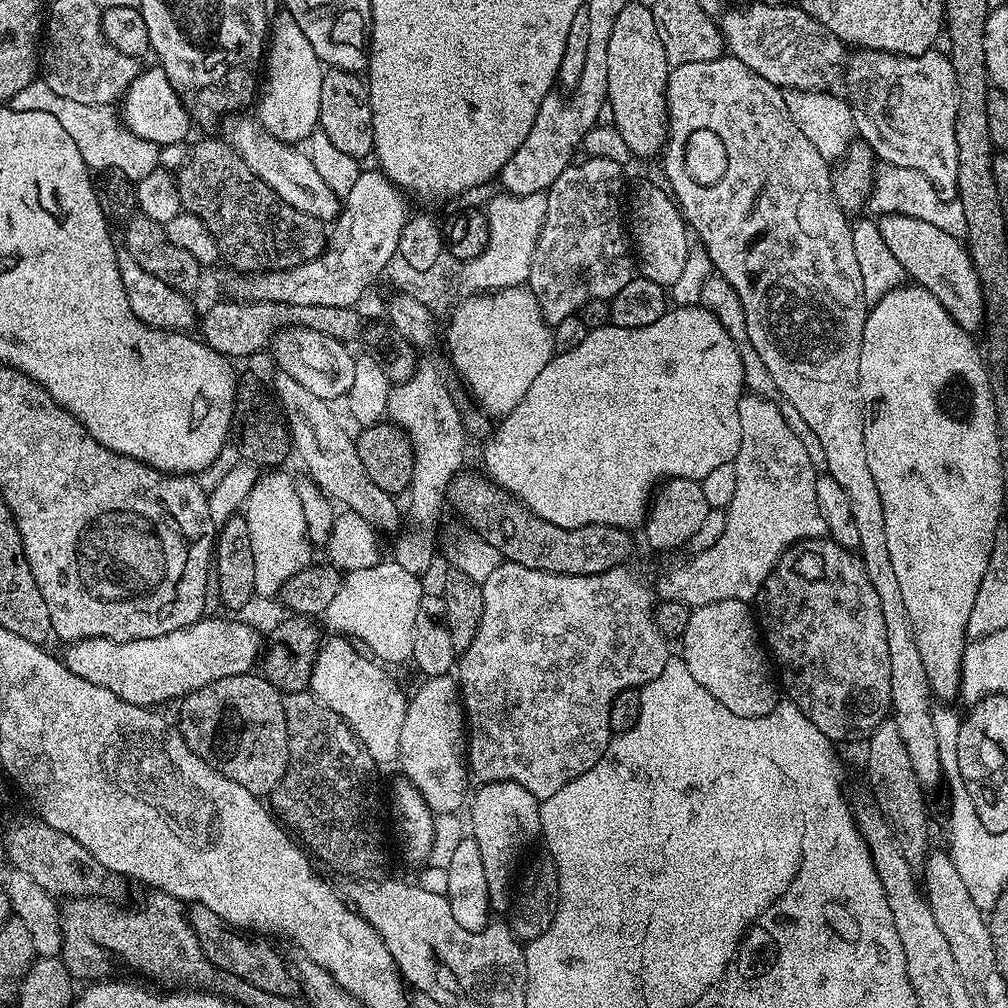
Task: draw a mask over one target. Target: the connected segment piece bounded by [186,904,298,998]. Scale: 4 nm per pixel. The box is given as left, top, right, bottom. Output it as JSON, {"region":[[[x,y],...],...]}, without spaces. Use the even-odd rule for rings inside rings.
{"region":[[[188,904],[186,908],[188,924],[194,930],[194,934],[200,943],[202,954],[227,972],[233,972],[238,978],[250,982],[250,986],[258,986],[258,990],[266,990],[266,994],[275,996],[295,997],[298,992],[298,980],[288,969],[288,964],[271,948],[268,944],[255,944],[251,940],[251,935],[237,930],[233,925],[228,924],[214,910],[201,904]]]}

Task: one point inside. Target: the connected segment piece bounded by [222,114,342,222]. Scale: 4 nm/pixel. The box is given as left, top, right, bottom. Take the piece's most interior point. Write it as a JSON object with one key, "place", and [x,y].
{"place":[291,174]}

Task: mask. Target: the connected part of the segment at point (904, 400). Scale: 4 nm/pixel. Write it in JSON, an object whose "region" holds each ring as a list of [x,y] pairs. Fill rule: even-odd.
{"region":[[[897,286],[893,292],[887,292],[886,295],[877,303],[871,305],[866,318],[866,326],[862,330],[862,354],[858,362],[858,382],[860,383],[860,403],[864,406],[864,437],[866,438],[866,462],[870,462],[870,474],[874,474],[874,486],[878,486],[878,498],[882,502],[882,518],[886,518],[886,547],[890,550],[890,563],[894,565],[894,578],[898,578],[898,583],[902,589],[902,602],[906,602],[906,614],[910,614],[910,626],[914,634],[914,642],[918,646],[918,654],[922,657],[922,666],[926,666],[926,678],[928,686],[935,699],[940,702],[955,701],[960,695],[960,675],[962,674],[962,662],[964,661],[964,645],[966,643],[966,633],[968,631],[968,623],[970,622],[970,610],[974,610],[974,598],[978,598],[978,586],[982,582],[982,578],[986,574],[986,566],[990,562],[990,554],[992,553],[992,543],[996,537],[997,528],[1001,527],[1000,511],[1004,508],[1004,496],[1006,490],[1002,486],[1002,458],[1000,457],[1000,435],[996,429],[996,407],[994,406],[994,398],[992,397],[992,384],[988,381],[988,365],[985,357],[976,349],[973,333],[962,330],[962,326],[958,326],[954,322],[954,318],[950,318],[950,314],[942,306],[942,302],[938,302],[938,298],[934,298],[934,294],[930,294],[930,290],[919,286]]]}

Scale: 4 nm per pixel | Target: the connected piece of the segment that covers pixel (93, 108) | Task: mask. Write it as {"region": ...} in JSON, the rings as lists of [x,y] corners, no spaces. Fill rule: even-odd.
{"region":[[[40,78],[34,79],[32,84],[18,91],[18,94],[14,94],[10,107],[19,112],[42,110],[46,114],[54,114],[54,118],[62,122],[62,130],[66,130],[66,134],[74,138],[89,169],[117,168],[122,170],[122,174],[126,174],[126,178],[135,182],[146,178],[146,174],[150,174],[150,170],[154,170],[159,165],[160,145],[132,131],[118,115],[115,107],[106,104],[73,102],[71,98],[62,98],[62,94],[54,94],[54,90],[50,90],[50,86],[46,86]]]}

